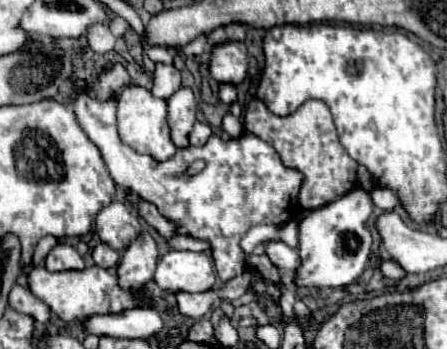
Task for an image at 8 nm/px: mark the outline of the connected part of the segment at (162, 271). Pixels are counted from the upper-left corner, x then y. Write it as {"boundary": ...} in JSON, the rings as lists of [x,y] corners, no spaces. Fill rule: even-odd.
{"boundary":[[[167,252],[155,270],[155,282],[167,292],[205,292],[211,290],[217,276],[213,262],[205,252]]]}

